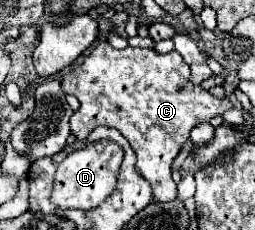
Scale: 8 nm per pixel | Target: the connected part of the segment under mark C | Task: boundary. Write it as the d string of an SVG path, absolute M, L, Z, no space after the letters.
M100 42L78 68L62 78L62 90L80 100L80 108L70 118L76 138L82 138L84 126L100 124L112 126L128 138L136 152L136 172L152 186L154 202L176 198L170 166L182 144L190 138L190 130L232 108L232 102L214 98L202 86L190 82L190 66L178 52L160 54L154 48L116 50L108 42Z

